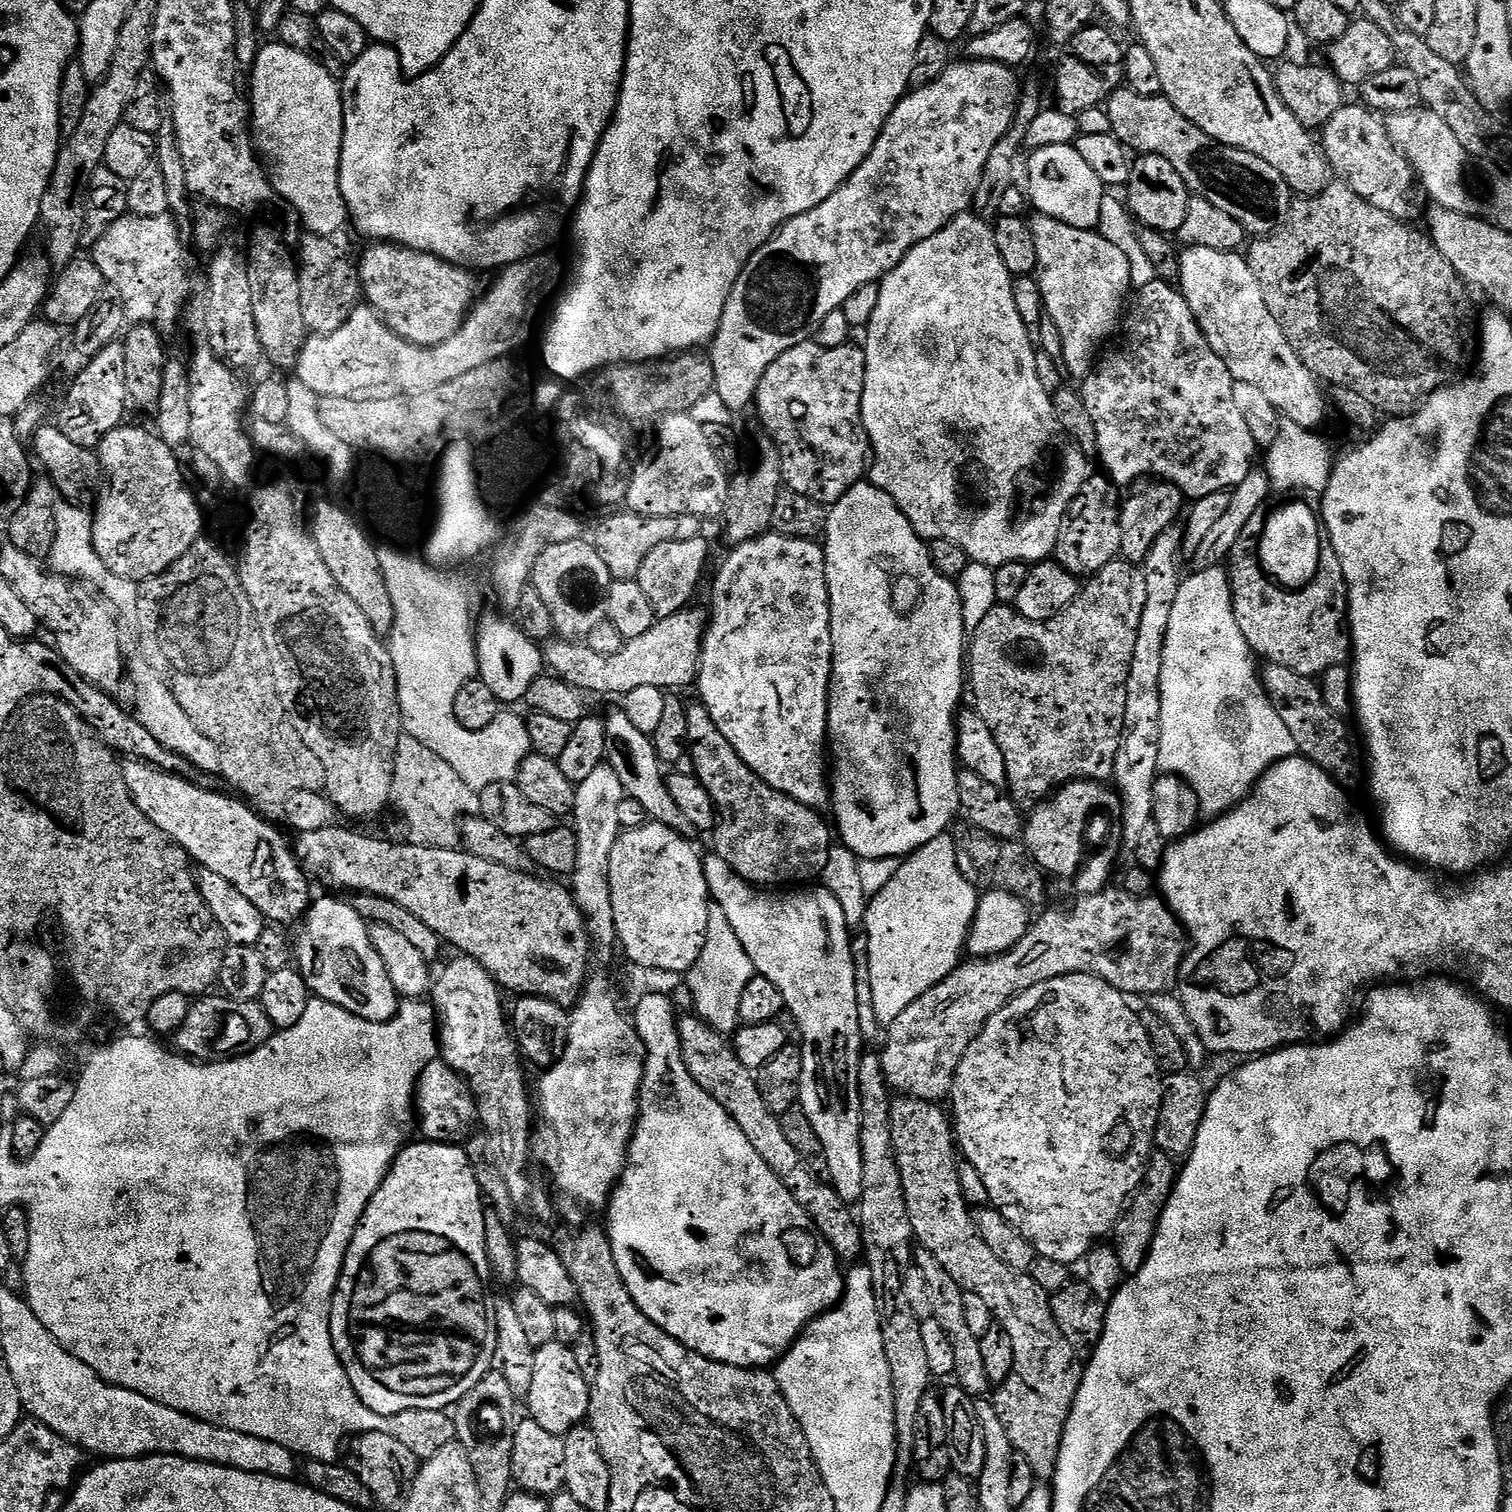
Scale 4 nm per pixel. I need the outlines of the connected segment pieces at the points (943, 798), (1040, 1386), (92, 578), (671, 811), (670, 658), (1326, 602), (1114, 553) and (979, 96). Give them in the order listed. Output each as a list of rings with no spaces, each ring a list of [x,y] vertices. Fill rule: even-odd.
[[[871,482],[854,485],[830,508],[830,527],[822,537],[826,582],[830,594],[830,634],[832,635],[832,681],[828,687],[828,738],[830,745],[830,808],[836,811],[838,836],[861,861],[888,860],[891,856],[907,858],[926,842],[945,835],[948,823],[958,816],[958,761],[956,759],[956,717],[961,707],[960,695],[966,692],[966,629],[962,618],[960,589],[943,576],[932,561],[929,545],[910,526],[906,514],[892,497]]]
[[[898,1096],[892,1101],[891,1140],[894,1142],[899,1173],[902,1174],[903,1193],[906,1194],[913,1237],[921,1247],[930,1250],[938,1258],[938,1262],[946,1267],[962,1288],[978,1294],[986,1306],[990,1307],[993,1319],[1003,1323],[1004,1329],[1010,1334],[1014,1344],[1014,1370],[1010,1370],[1010,1378],[1006,1378],[1006,1382],[995,1389],[996,1413],[998,1418],[1002,1418],[1002,1426],[1006,1426],[1010,1434],[1013,1449],[1023,1460],[1030,1462],[1037,1481],[1048,1482],[1056,1474],[1062,1434],[1066,1430],[1066,1422],[1078,1394],[1082,1360],[1076,1355],[1070,1342],[1066,1342],[1062,1330],[1058,1330],[1058,1322],[1054,1322],[1049,1293],[1040,1289],[1031,1273],[1016,1271],[1002,1262],[1002,1258],[998,1258],[998,1254],[982,1238],[973,1211],[962,1194],[954,1128],[949,1115],[946,1112],[944,1114],[940,1108],[943,1107],[935,1101],[914,1099],[911,1096]]]
[[[58,502],[55,505],[56,534],[50,557],[51,569],[57,575],[83,580],[89,587],[101,593],[115,609],[119,610],[120,607],[133,609],[139,599],[137,583],[118,577],[102,562],[101,556],[93,546],[93,515],[72,504],[75,503]],[[96,572],[104,572],[104,576],[100,576],[100,580],[96,580]]]
[[[616,710],[606,716],[604,728],[608,731],[609,739],[606,763],[618,774],[626,796],[646,810],[649,821],[670,826],[681,834],[691,833],[693,829],[690,822],[686,822],[686,814],[682,814],[682,810],[678,810],[678,805],[674,803],[674,798],[670,798],[666,772],[658,758],[656,747],[652,744],[651,735],[638,730],[638,726],[630,722],[630,718],[623,710]]]
[[[697,606],[683,608],[678,614],[657,619],[656,625],[642,638],[627,641],[618,654],[598,654],[590,650],[587,642],[569,642],[563,638],[556,638],[543,649],[544,662],[547,671],[559,680],[564,680],[580,692],[596,696],[617,696],[623,698],[630,690],[638,690],[641,686],[654,686],[665,690],[680,690],[687,684],[695,685],[700,670],[700,651],[704,645],[704,633],[710,623],[710,616]]]
[[[1263,511],[1255,512],[1250,517],[1246,530],[1242,530],[1240,540],[1234,542],[1232,547],[1232,568],[1229,567],[1227,573],[1228,579],[1232,582],[1232,609],[1236,621],[1246,642],[1261,661],[1278,666],[1290,666],[1290,670],[1298,674],[1319,678],[1332,666],[1348,664],[1352,655],[1352,633],[1348,622],[1348,583],[1342,570],[1342,562],[1338,562],[1338,554],[1331,546],[1325,547],[1320,569],[1308,585],[1295,590],[1280,587],[1275,580],[1266,578],[1265,570],[1261,568],[1260,539],[1263,537],[1265,521]]]
[[[1089,475],[1082,490],[1076,495],[1076,500],[1067,516],[1064,525],[1058,534],[1054,559],[1067,572],[1077,578],[1091,578],[1096,575],[1102,566],[1120,556],[1122,546],[1122,526],[1120,525],[1120,505],[1122,492],[1113,484],[1107,475]]]
[[[964,58],[961,64],[949,63],[947,70],[934,82],[930,82],[921,88],[912,88],[901,98],[898,106],[894,106],[890,118],[884,123],[884,129],[881,130],[880,137],[874,142],[870,154],[852,171],[851,176],[844,181],[844,184],[838,186],[838,190],[834,190],[834,194],[830,194],[830,198],[826,198],[826,202],[814,206],[814,210],[806,210],[806,214],[798,214],[793,220],[784,223],[776,231],[776,235],[771,236],[748,259],[742,274],[738,278],[738,282],[734,282],[732,293],[724,307],[724,313],[720,319],[716,335],[710,341],[710,349],[712,348],[710,359],[716,375],[714,392],[717,397],[720,395],[721,402],[730,411],[740,412],[747,404],[749,407],[755,401],[756,391],[768,367],[786,350],[805,343],[815,333],[816,327],[822,322],[822,318],[826,318],[826,314],[830,314],[830,310],[843,308],[846,298],[850,298],[850,294],[854,294],[854,290],[858,290],[858,286],[866,286],[883,280],[889,272],[894,270],[894,266],[898,266],[898,262],[902,262],[902,258],[906,258],[906,254],[911,248],[918,246],[918,242],[926,242],[926,238],[934,238],[934,234],[938,234],[938,230],[946,227],[955,216],[961,216],[963,212],[971,209],[976,187],[982,178],[982,170],[986,166],[986,158],[990,158],[990,150],[994,150],[994,146],[998,146],[998,138],[1002,138],[1002,134],[1006,134],[1006,130],[1010,130],[1014,120],[1014,114],[1022,91],[1022,83],[1020,84],[1020,80],[1016,75],[1017,73],[1013,69],[1007,68],[1005,64],[990,62],[989,60]]]

